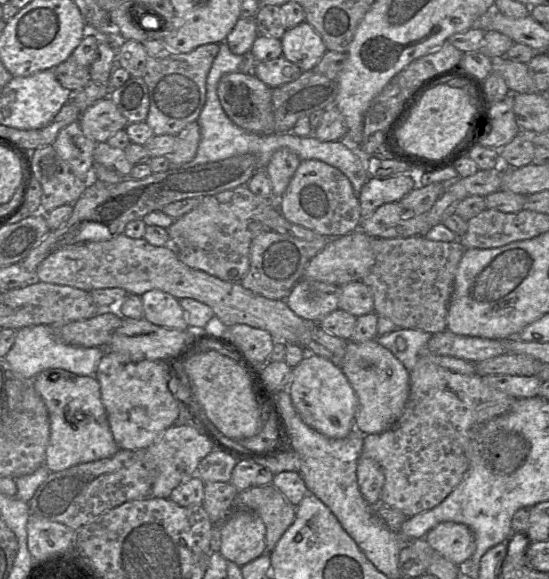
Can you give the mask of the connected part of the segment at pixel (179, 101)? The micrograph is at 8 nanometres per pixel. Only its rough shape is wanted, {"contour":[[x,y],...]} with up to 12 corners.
{"contour":[[142,44],[145,122],[176,136],[199,118],[220,44]]}

